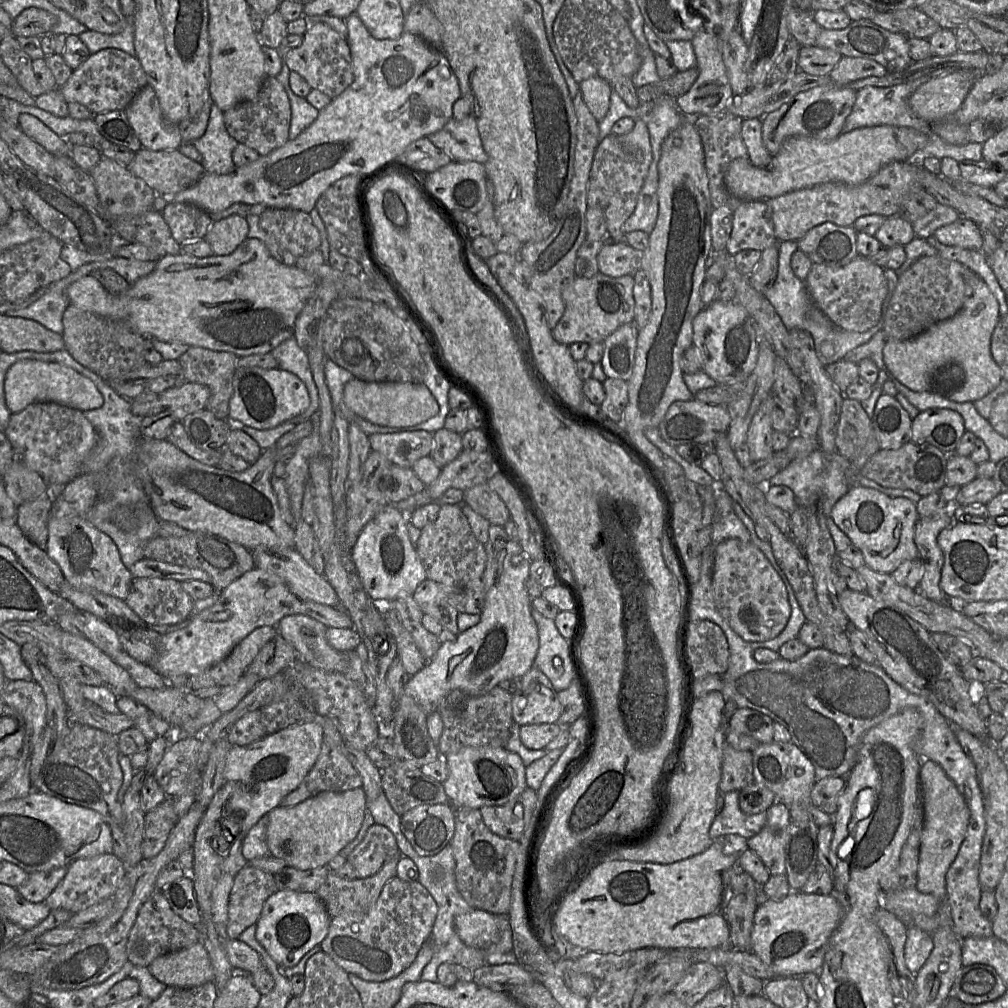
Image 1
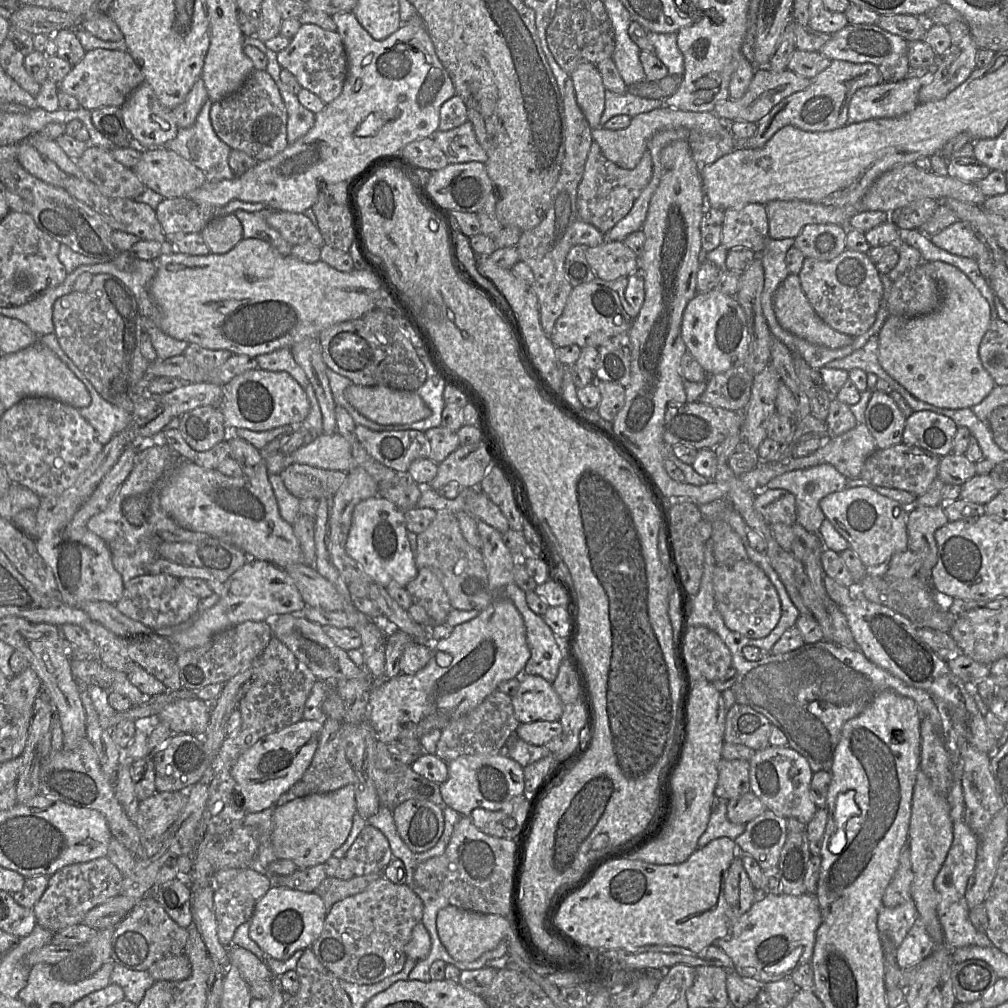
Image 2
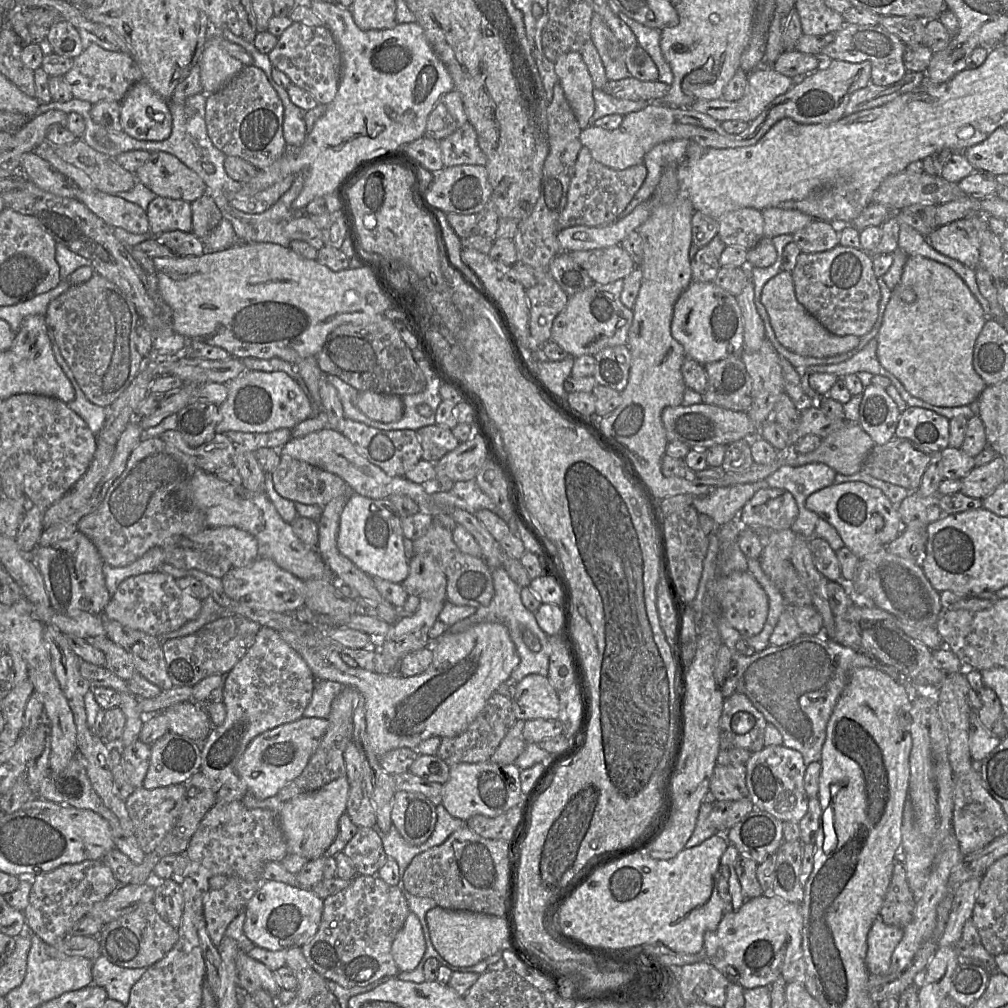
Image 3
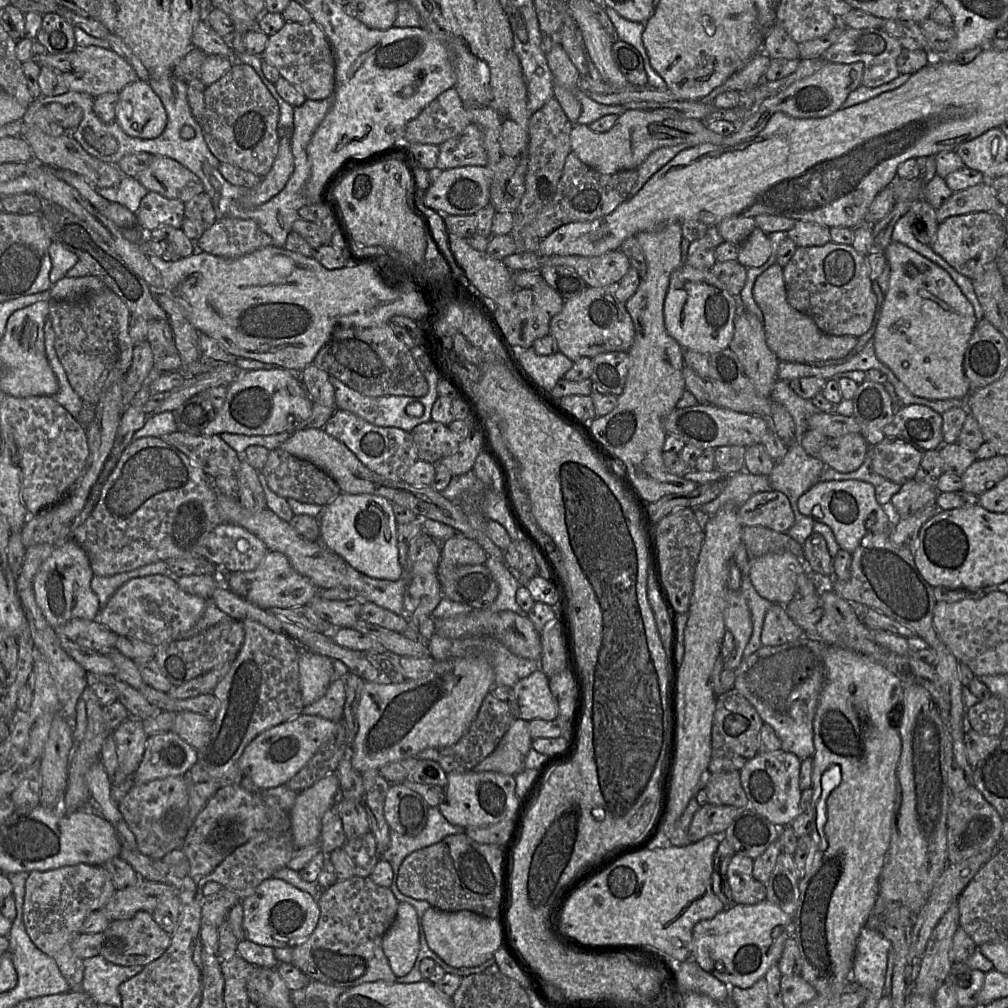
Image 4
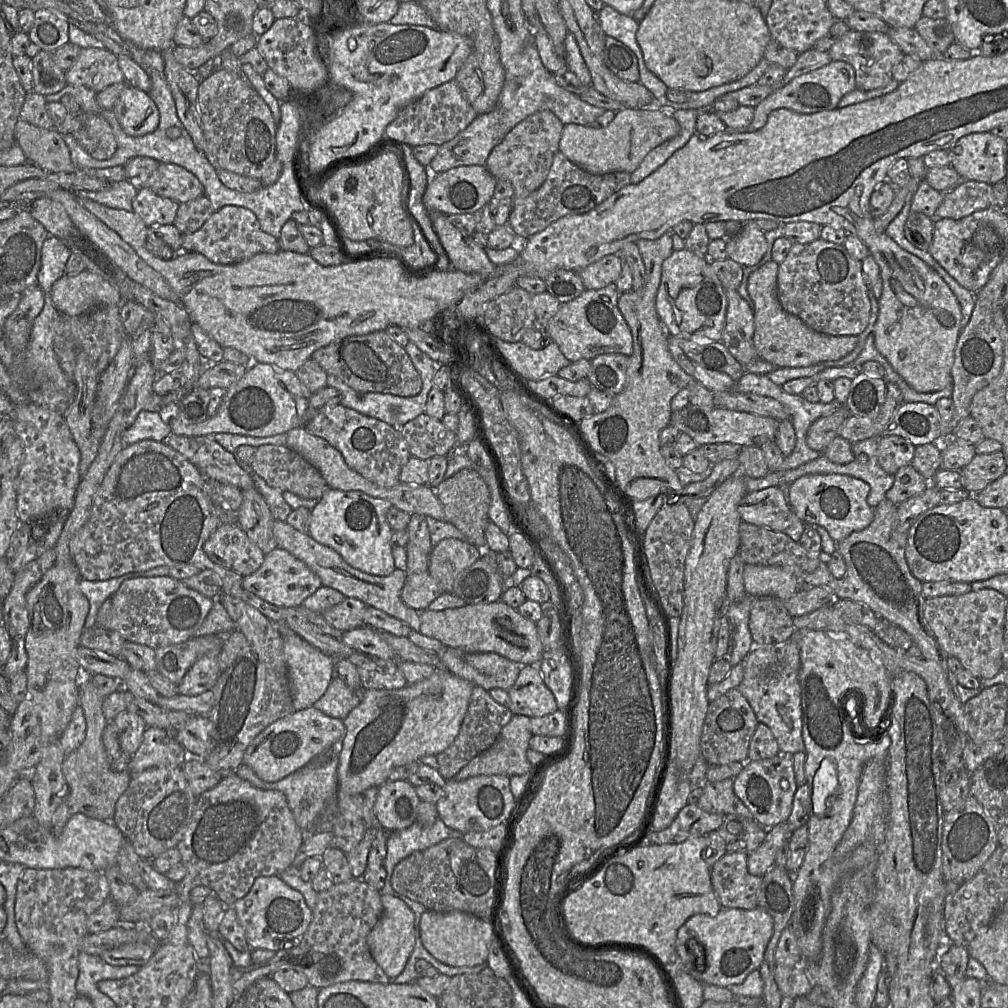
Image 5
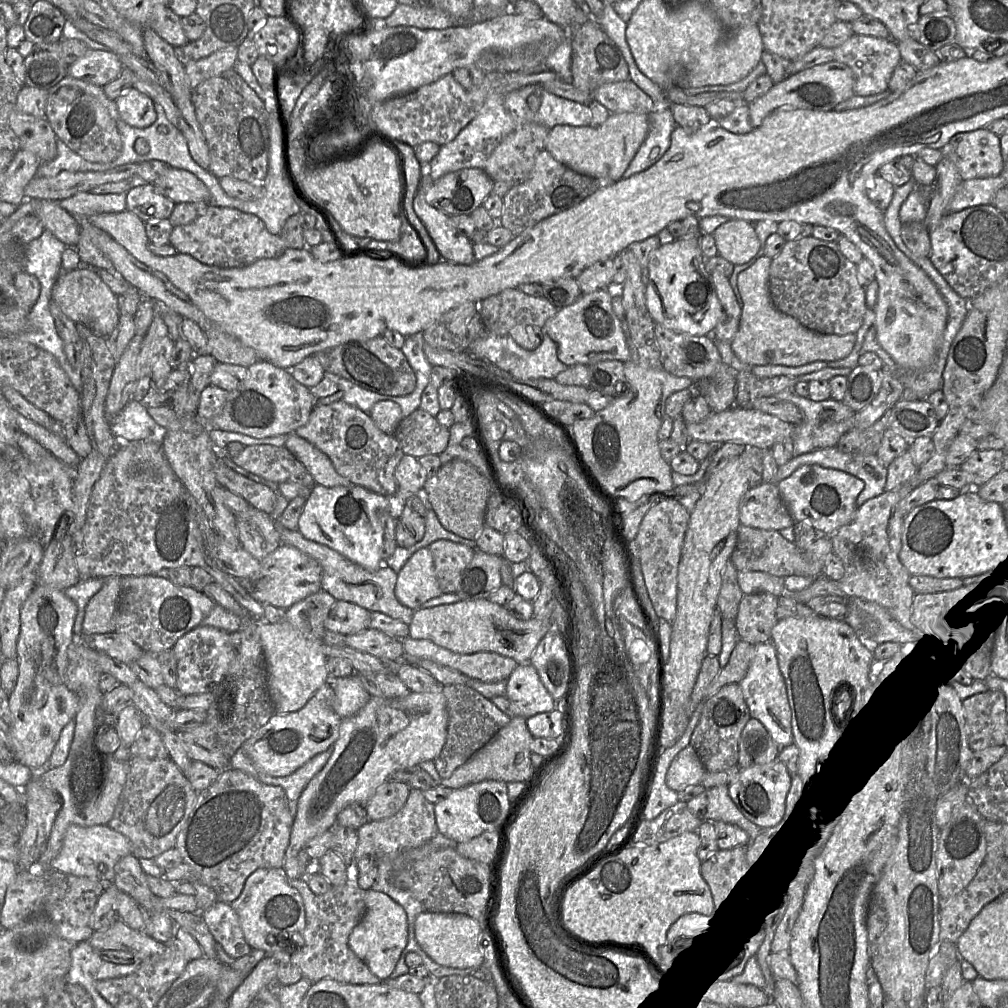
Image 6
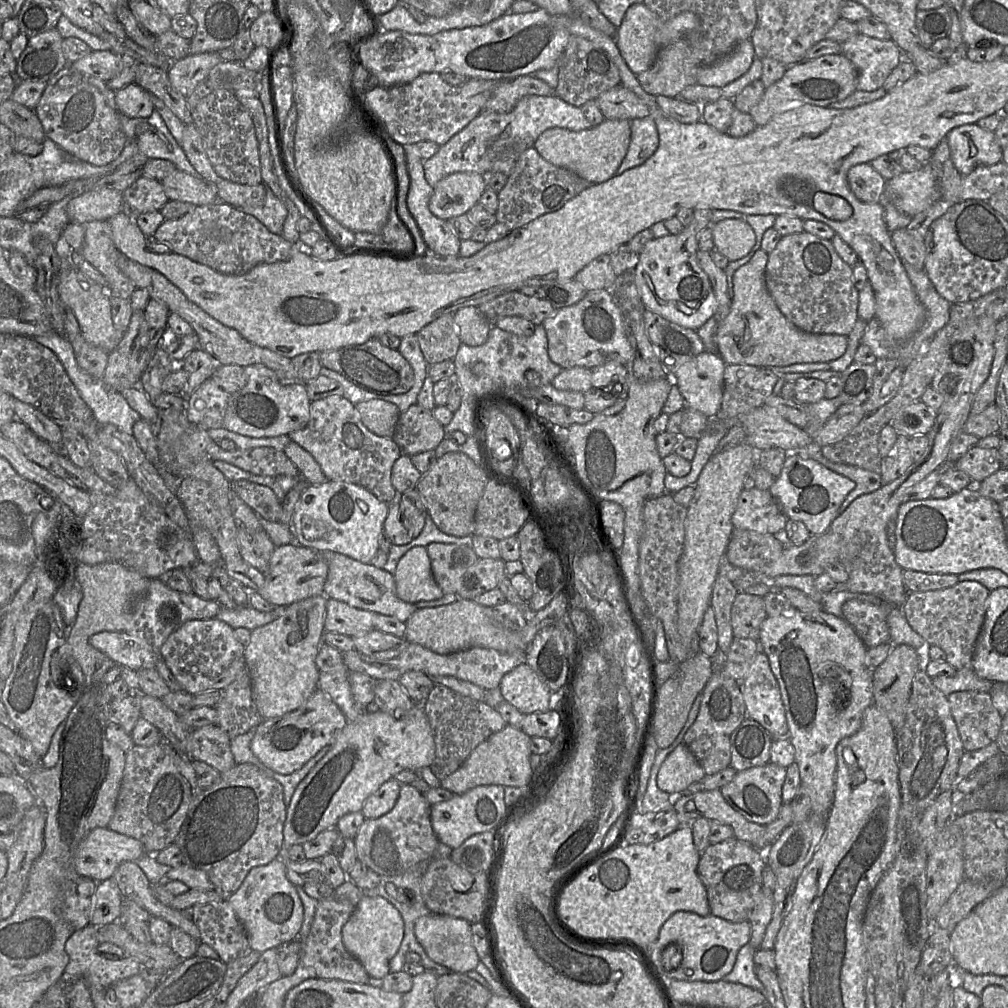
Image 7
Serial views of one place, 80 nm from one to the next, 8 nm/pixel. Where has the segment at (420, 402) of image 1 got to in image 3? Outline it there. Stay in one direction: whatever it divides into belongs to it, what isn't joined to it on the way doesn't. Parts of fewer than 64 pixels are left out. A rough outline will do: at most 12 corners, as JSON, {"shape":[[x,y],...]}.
{"shape":[[360,391],[357,406],[370,419],[400,419],[401,396]]}

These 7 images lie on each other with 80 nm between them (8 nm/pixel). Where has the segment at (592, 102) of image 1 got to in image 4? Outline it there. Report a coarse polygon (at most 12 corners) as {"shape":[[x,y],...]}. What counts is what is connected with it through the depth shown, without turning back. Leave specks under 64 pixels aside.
{"shape":[[560,45],[545,53],[554,97],[573,123],[581,74]]}

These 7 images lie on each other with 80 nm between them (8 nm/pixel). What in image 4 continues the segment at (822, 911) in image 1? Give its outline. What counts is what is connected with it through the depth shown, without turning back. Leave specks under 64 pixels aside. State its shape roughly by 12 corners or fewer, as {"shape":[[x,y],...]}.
{"shape":[[764,899],[693,928],[697,963],[750,988],[778,963],[792,916]]}

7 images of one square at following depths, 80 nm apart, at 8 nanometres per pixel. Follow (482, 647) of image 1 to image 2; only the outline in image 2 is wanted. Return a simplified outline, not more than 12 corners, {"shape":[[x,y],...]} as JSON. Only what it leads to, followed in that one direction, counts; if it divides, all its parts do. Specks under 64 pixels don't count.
{"shape":[[477,520],[492,601],[375,681],[377,741],[420,739],[520,676],[526,627],[499,597],[519,561]]}

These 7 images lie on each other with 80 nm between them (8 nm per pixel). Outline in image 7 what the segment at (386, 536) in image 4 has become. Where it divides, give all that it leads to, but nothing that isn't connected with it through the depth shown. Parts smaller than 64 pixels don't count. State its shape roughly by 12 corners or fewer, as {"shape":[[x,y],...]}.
{"shape":[[310,485],[295,506],[303,547],[369,564],[387,503],[358,485]]}

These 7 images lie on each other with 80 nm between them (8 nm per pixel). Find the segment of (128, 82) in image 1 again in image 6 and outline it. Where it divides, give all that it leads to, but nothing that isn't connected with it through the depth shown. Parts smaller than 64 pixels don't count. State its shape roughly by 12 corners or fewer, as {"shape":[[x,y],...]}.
{"shape":[[88,49],[68,74],[100,87],[123,68],[110,50]]}

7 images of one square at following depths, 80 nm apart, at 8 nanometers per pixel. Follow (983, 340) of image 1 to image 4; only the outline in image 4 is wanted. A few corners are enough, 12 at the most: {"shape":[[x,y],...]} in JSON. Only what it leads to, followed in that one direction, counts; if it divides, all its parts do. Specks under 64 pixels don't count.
{"shape":[[892,241],[873,336],[918,397],[965,400],[978,321],[947,271]]}

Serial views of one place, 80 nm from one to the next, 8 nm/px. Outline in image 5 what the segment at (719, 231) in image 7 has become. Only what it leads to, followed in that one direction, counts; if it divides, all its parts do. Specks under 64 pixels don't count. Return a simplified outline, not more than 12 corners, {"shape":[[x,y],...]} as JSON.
{"shape":[[753,221],[725,238],[728,258],[742,266],[761,261],[764,232]]}

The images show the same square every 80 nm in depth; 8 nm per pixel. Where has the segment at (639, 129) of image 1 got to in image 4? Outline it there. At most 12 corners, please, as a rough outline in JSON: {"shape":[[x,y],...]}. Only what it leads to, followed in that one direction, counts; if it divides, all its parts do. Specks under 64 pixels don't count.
{"shape":[[574,152],[555,200],[532,220],[545,238],[630,198],[637,169],[602,174]]}

